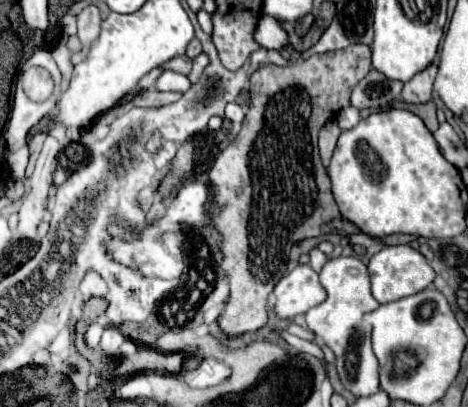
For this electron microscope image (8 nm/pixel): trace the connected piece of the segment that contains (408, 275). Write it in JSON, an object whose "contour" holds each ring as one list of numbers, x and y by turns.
{"contour":[[408,244,384,246,380,252,376,252,370,258,368,270,370,270,370,278,372,278,372,294,380,304,394,302,394,300,416,294,416,292,428,288,436,276,436,272,428,264,428,260,416,248,412,248]]}

